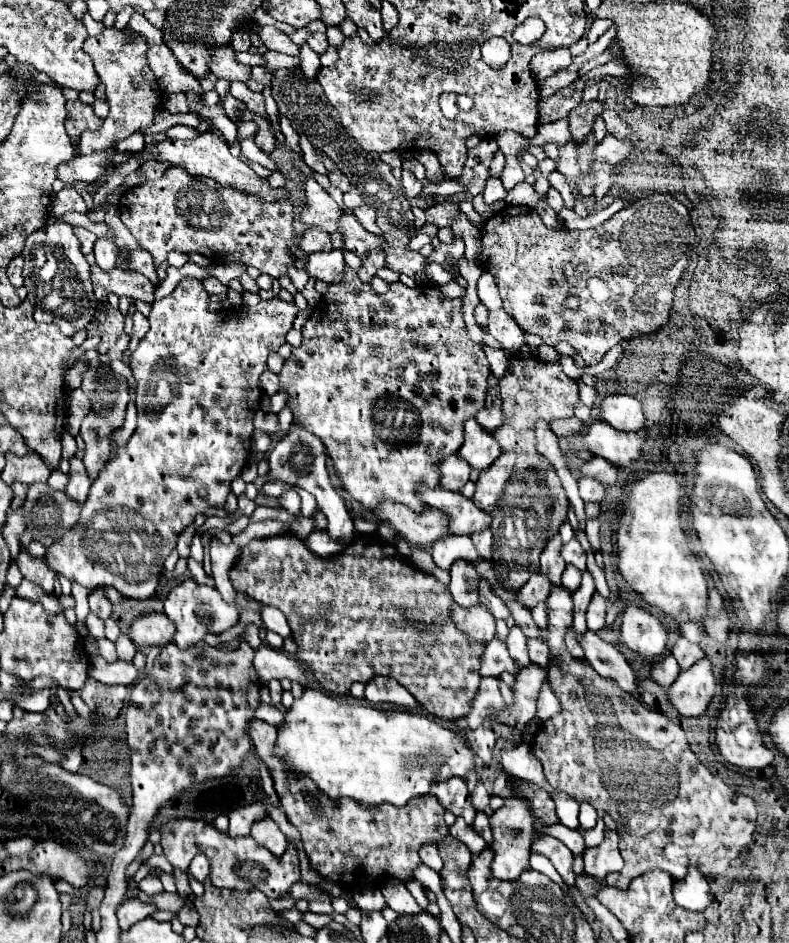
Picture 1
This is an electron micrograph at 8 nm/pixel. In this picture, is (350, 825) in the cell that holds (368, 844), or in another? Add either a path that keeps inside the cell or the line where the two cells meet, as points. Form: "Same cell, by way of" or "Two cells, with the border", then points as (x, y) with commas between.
Same cell, by way of (360, 836)

